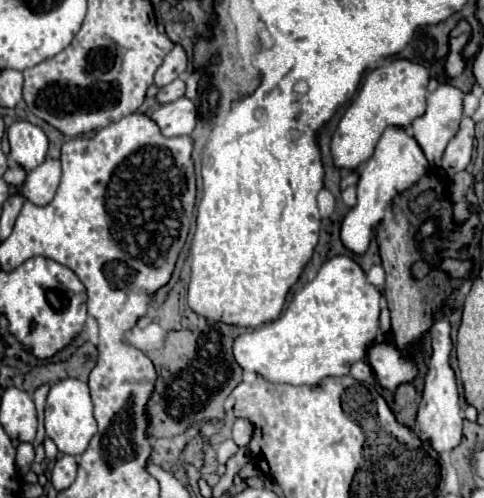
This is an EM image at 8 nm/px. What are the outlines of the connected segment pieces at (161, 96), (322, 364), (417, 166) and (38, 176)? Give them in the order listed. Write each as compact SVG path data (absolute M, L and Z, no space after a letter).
M176 78L172 84L168 84L168 86L164 86L164 88L158 90L158 94L156 94L156 102L158 102L158 104L174 102L174 100L178 100L180 96L184 96L184 90L186 90L184 82Z
M336 256L322 264L316 278L304 284L288 304L288 308L270 324L264 324L256 330L244 332L234 338L232 354L236 364L244 372L256 372L264 376L268 382L282 384L308 384L314 386L326 376L346 376L350 366L356 360L366 358L366 350L374 344L378 336L378 316L380 316L380 292L364 282L362 268L348 256Z
M386 128L382 138L376 144L376 150L372 154L372 160L360 168L360 180L356 186L358 202L356 206L346 214L342 228L340 228L340 238L342 244L354 252L354 254L364 254L368 250L372 230L382 222L382 218L390 212L392 198L396 194L402 194L410 186L414 186L426 172L428 172L428 160L424 152L420 152L420 146L412 136L406 132L400 132L400 128Z
M46 158L44 164L40 164L38 168L30 170L26 174L24 184L12 186L12 190L20 190L20 194L26 200L44 206L54 198L54 194L58 190L58 184L60 184L60 176L62 176L60 160Z

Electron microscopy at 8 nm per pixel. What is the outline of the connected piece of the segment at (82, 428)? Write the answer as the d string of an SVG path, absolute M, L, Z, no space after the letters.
M74 378L56 382L50 388L50 394L46 400L46 436L54 440L54 444L62 454L80 456L88 448L88 442L96 432L98 428L92 416L92 400L90 400L88 384Z

